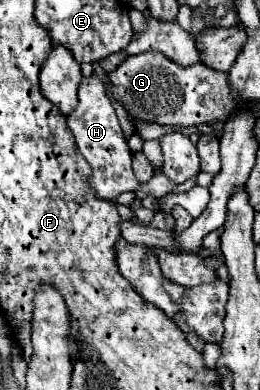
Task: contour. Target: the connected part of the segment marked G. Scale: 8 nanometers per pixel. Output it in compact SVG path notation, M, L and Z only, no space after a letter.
M162 53L132 55L108 77L112 81L112 97L126 107L132 119L160 125L200 125L218 119L226 121L236 109L228 85L228 73L214 71L202 63L184 69Z

